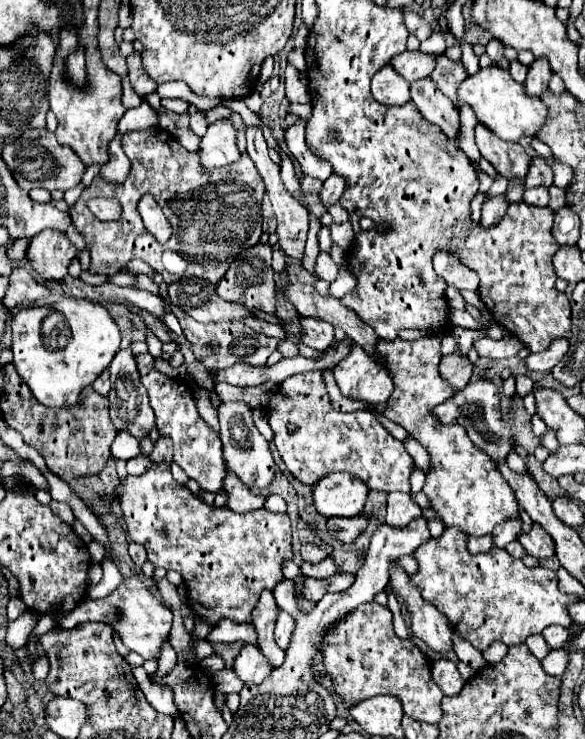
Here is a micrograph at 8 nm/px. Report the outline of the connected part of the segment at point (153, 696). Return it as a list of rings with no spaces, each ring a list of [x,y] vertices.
[[[133,667],[133,675],[141,687],[141,691],[145,693],[147,701],[152,707],[160,713],[171,715],[174,717],[179,715],[177,707],[175,707],[173,701],[173,691],[169,687],[163,687],[163,685],[153,685],[149,681],[149,675],[143,667]]]

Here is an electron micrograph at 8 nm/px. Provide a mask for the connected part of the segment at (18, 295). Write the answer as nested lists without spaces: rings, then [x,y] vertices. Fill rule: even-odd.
[[[15,267],[11,277],[9,277],[9,289],[7,289],[7,295],[3,299],[3,305],[13,311],[17,307],[21,307],[23,303],[27,301],[37,301],[41,297],[47,297],[51,293],[49,287],[37,283],[31,273],[25,269],[25,267]]]

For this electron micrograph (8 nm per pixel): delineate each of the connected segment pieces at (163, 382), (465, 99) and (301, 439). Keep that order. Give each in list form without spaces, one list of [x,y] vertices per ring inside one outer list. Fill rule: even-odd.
[[[157,369],[141,377],[141,383],[149,393],[149,403],[151,409],[155,411],[159,435],[169,437],[173,441],[173,461],[189,475],[189,479],[195,479],[199,483],[201,491],[225,493],[223,487],[225,467],[221,461],[221,439],[219,433],[213,431],[199,415],[193,391],[185,385],[183,379],[167,377]]]
[[[491,65],[487,69],[479,69],[475,75],[469,75],[457,89],[457,97],[461,103],[467,103],[481,125],[491,129],[503,141],[519,141],[521,137],[533,137],[537,129],[545,123],[547,109],[539,97],[527,97],[521,83],[513,81],[507,69]]]
[[[321,371],[297,373],[297,375],[291,375],[289,379],[285,379],[283,383],[279,383],[277,393],[269,399],[269,405],[267,405],[267,419],[275,433],[273,443],[281,455],[281,461],[285,463],[287,471],[301,483],[315,485],[315,481],[319,481],[323,475],[327,475],[331,471],[345,471],[345,473],[361,479],[373,491],[385,491],[385,493],[391,493],[391,491],[409,493],[411,491],[409,477],[411,477],[415,465],[413,465],[413,459],[409,457],[409,453],[405,451],[403,443],[393,439],[391,433],[375,419],[375,415],[371,411],[353,411],[353,413],[335,411],[331,407]]]

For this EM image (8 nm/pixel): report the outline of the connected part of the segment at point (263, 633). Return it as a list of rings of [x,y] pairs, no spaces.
[[[265,589],[261,593],[261,599],[259,599],[257,607],[251,613],[251,625],[257,631],[257,649],[265,655],[265,659],[271,663],[273,669],[281,667],[283,659],[285,659],[285,651],[273,639],[275,617],[277,617],[275,597],[269,589]]]

